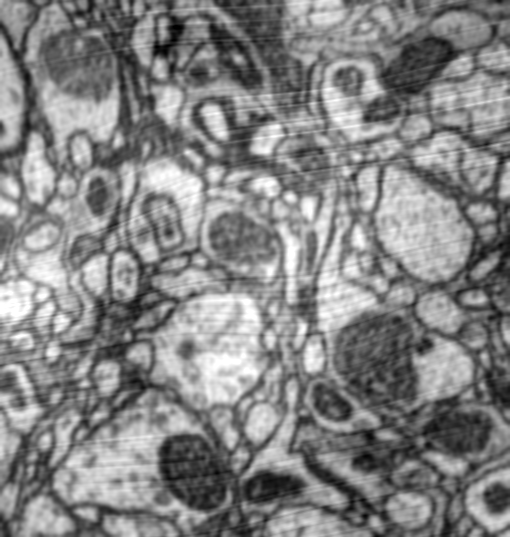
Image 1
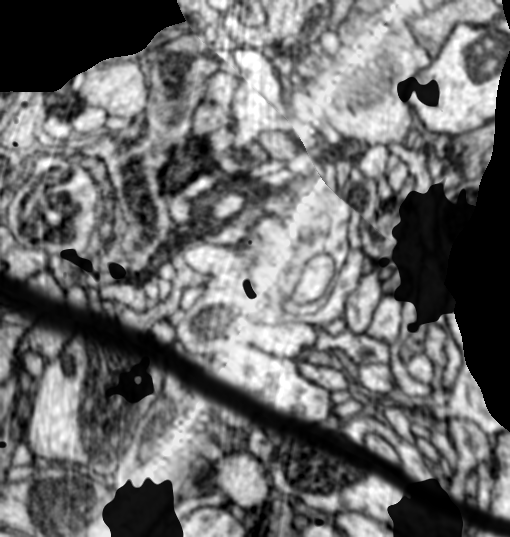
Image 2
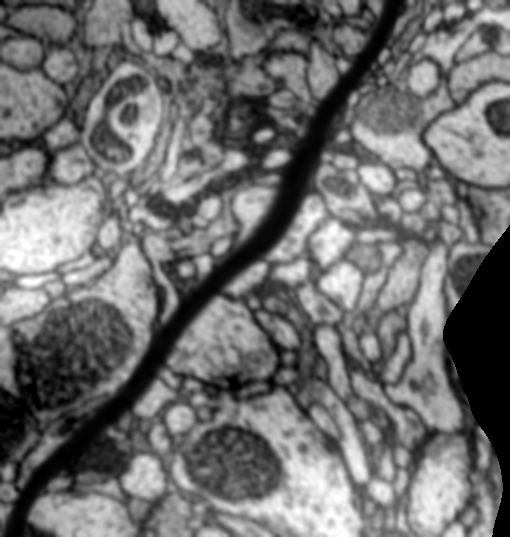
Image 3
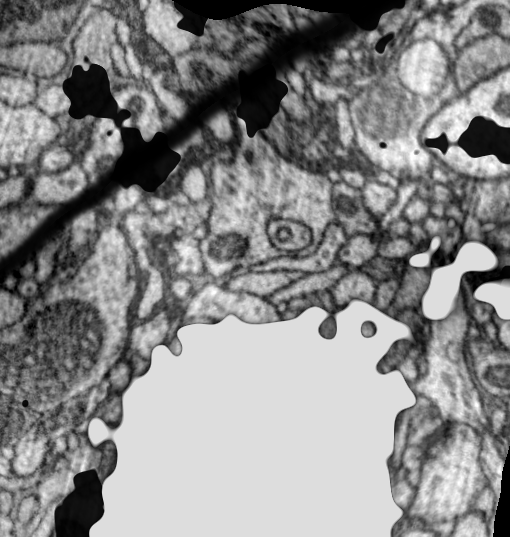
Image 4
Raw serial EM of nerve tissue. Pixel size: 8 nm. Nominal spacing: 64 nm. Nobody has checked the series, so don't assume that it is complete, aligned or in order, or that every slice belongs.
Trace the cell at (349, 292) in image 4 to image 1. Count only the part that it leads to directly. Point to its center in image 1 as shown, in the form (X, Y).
(96, 267)

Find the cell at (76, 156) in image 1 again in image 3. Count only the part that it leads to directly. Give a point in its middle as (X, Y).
(378, 178)

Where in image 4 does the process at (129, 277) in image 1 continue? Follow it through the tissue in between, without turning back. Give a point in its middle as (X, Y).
(362, 248)

